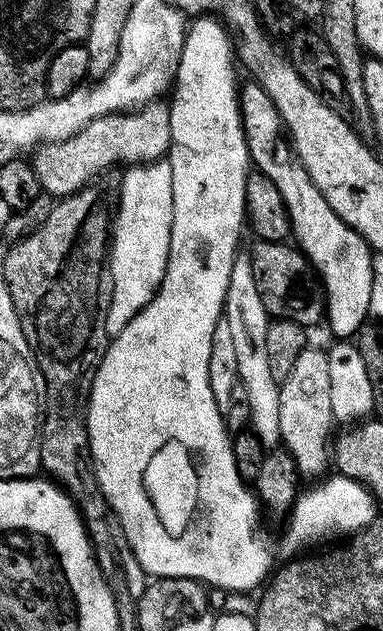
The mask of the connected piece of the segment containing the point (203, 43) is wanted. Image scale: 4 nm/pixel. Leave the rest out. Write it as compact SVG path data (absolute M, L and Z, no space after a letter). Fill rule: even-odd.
M199 17L186 28L183 52L180 63L177 65L173 90L169 95L171 147L167 150L165 161L173 169L173 225L169 237L169 257L165 277L157 293L149 301L149 305L145 305L145 309L141 309L141 313L137 313L137 317L133 317L133 321L129 321L129 325L125 325L125 329L121 329L121 333L117 333L108 342L105 357L93 377L91 396L87 402L87 432L99 493L112 512L119 511L118 530L127 546L133 549L133 557L137 557L141 569L145 569L148 576L157 579L189 577L199 580L211 589L220 587L223 591L251 591L259 582L262 584L272 574L271 547L259 536L261 504L254 490L237 473L237 465L233 461L231 448L232 436L224 423L224 412L219 411L217 401L213 401L213 389L209 389L209 349L213 349L213 329L217 329L223 317L225 289L229 289L229 273L233 269L235 252L241 247L239 234L245 231L247 214L245 181L249 170L247 138L243 132L241 87L238 82L235 84L237 51L233 46L233 39L228 28L218 18L216 19L215 17Z

